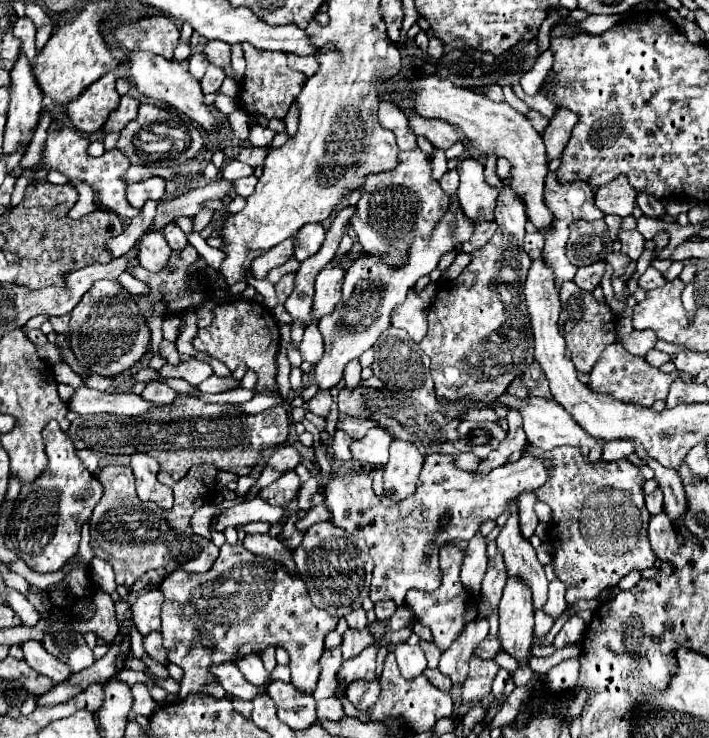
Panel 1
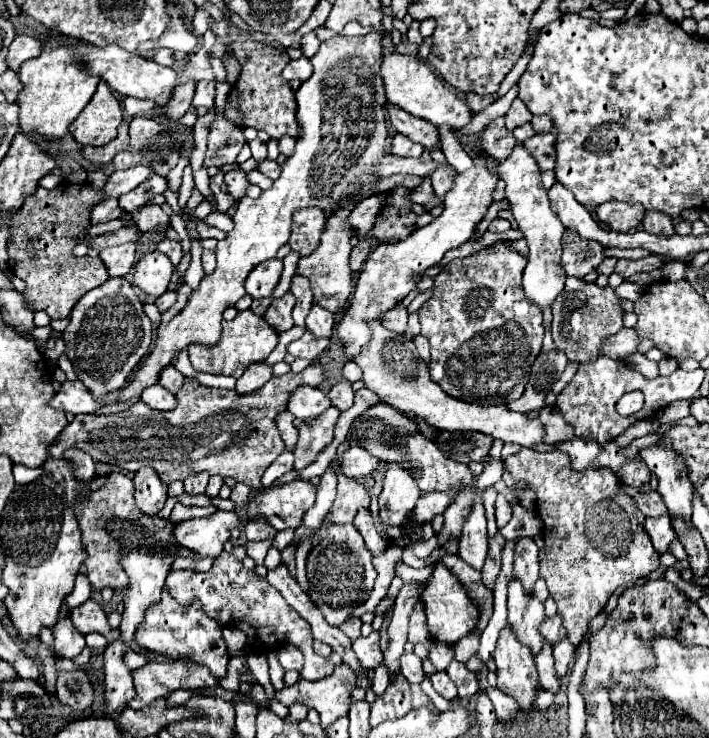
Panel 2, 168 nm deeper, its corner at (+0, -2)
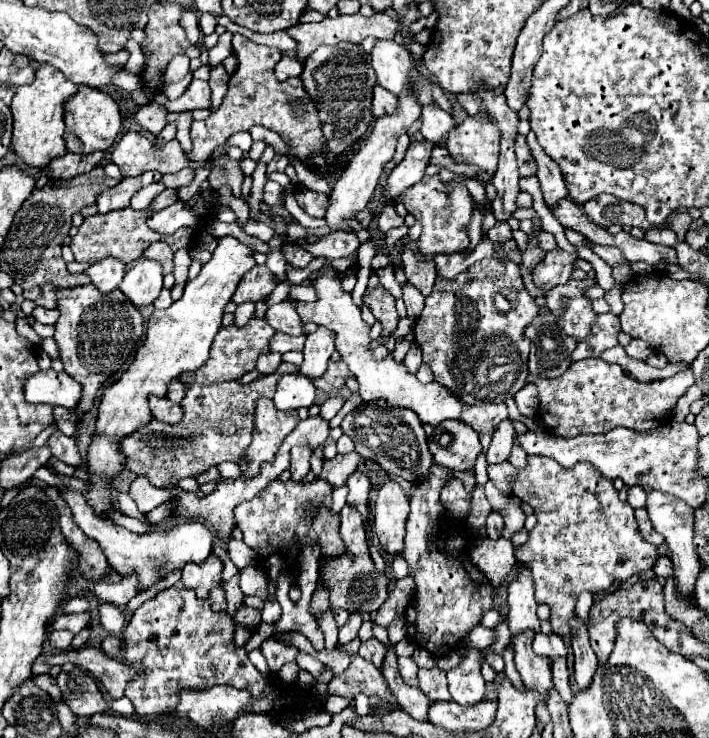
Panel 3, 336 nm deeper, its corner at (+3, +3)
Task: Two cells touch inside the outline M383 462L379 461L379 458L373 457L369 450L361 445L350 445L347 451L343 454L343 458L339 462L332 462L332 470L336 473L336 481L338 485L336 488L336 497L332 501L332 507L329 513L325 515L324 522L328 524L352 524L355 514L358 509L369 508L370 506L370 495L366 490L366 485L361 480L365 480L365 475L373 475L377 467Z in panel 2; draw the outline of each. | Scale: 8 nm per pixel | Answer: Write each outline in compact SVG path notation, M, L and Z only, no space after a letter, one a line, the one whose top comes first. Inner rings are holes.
M350 445L339 464L346 477L365 480L361 477L365 477L365 475L369 475L368 478L371 477L383 462L379 461L379 458L373 457L367 448L361 445Z
M339 462L331 463L336 473L336 497L332 501L329 513L325 515L324 522L328 524L352 524L358 509L369 508L370 495L366 485L361 480L351 479L343 474Z

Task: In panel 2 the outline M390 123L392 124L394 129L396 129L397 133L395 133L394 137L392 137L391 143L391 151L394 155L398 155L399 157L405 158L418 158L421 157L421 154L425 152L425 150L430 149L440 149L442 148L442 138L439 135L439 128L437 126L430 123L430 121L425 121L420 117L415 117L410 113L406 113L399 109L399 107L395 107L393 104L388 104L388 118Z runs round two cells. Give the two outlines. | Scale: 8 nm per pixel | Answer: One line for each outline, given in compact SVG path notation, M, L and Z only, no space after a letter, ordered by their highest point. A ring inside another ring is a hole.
M388 104L388 118L394 129L403 136L408 137L413 143L423 145L426 150L442 148L442 138L439 135L439 128L425 121L420 117L415 117Z
M395 133L392 137L391 151L394 155L405 158L418 158L425 152L426 148L419 143L413 143L408 137L403 136L401 133Z

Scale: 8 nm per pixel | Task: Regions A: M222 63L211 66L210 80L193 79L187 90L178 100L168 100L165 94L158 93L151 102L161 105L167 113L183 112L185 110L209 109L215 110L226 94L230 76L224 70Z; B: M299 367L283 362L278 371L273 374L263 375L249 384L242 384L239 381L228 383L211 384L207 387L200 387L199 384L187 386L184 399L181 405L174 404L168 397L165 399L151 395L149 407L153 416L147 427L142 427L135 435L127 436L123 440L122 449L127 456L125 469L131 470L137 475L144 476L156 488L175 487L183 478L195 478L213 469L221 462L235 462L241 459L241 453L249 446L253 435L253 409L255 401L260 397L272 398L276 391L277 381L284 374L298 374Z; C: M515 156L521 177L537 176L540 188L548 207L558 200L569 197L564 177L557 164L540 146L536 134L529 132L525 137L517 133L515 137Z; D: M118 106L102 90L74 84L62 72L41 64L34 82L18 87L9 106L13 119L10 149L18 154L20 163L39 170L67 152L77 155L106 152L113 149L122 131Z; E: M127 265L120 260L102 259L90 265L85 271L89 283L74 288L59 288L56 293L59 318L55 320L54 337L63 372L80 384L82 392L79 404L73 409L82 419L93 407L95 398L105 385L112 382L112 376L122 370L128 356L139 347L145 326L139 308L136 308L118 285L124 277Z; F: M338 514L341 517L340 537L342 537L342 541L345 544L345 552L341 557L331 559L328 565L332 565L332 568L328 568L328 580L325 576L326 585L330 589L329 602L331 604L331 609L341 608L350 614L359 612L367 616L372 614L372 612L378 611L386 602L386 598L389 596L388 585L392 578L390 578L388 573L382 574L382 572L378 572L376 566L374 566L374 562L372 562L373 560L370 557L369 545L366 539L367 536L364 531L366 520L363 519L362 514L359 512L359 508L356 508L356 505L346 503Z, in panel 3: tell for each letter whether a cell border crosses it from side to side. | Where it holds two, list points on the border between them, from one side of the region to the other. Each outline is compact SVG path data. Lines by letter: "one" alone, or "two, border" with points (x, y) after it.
A: two, border (207, 81), (210, 88), (211, 101), (209, 109)
B: two, border (181, 405), (183, 416), (177, 423), (169, 424), (155, 418), (153, 419)
C: two, border (525, 136), (528, 151), (535, 162), (535, 174)
D: two, border (78, 85), (77, 90), (65, 100), (62, 108), (64, 123), (63, 139), (67, 151)
E: two, border (89, 283), (104, 293), (114, 288), (117, 289)
F: one

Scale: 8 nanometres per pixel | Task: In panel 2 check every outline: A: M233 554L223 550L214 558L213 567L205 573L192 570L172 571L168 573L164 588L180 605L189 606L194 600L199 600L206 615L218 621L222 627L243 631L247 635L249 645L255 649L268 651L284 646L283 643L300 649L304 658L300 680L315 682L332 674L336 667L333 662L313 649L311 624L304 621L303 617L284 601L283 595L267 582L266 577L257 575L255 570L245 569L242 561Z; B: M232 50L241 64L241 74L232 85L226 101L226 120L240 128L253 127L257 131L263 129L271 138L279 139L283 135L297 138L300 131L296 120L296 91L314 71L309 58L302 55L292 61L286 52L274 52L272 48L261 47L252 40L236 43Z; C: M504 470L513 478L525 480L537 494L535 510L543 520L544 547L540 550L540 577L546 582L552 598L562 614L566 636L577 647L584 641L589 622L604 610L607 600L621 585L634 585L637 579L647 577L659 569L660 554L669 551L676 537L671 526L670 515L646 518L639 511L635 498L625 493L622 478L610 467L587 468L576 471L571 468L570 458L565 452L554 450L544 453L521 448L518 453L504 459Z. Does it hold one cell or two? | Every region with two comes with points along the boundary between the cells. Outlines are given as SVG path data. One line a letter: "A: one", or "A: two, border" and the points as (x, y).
A: one
B: two, border (289, 59), (280, 74), (287, 80), (298, 79), (301, 82)
C: two, border (646, 518), (642, 525), (652, 547), (660, 553)

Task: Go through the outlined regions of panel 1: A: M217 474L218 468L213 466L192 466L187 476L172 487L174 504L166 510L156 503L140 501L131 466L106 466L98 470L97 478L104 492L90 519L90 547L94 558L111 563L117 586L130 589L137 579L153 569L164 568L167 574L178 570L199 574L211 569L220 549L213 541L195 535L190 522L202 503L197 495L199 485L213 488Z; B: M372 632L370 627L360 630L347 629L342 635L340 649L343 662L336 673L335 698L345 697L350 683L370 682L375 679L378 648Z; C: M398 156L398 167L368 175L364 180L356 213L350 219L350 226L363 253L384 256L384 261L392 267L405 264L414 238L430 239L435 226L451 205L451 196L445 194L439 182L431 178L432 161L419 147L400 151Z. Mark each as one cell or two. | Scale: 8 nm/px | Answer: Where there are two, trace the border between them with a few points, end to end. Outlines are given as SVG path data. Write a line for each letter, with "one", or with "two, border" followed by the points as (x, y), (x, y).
A: one
B: two, border (374, 643), (367, 645), (356, 655), (343, 661)
C: one

